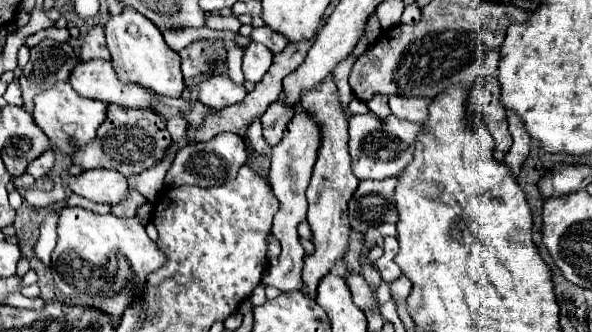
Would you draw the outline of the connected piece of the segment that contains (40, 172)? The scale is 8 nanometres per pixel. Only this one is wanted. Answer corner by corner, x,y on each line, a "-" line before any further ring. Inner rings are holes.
48,150
42,156
38,156
34,162
30,162
28,168
26,168
26,172
32,174
32,176
36,176
36,178
40,178
40,176
44,176
44,174
50,172
52,164
54,164
54,152

